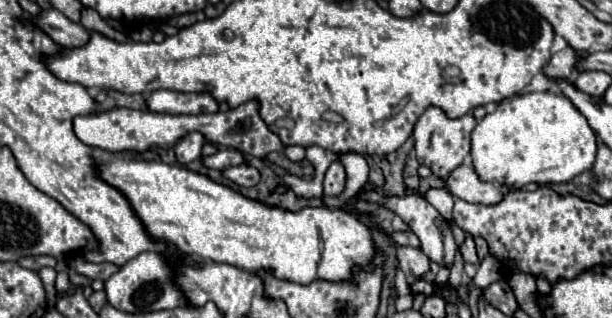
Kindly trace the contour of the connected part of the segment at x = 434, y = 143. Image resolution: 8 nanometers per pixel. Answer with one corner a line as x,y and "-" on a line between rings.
429,107
415,123
413,129
413,139
415,139
415,153
417,153
417,161
425,167
429,167
437,177
447,177
447,173
451,173
453,169
457,169
463,159
469,155
469,139
471,139
471,131
475,129
477,121
471,113
459,117
459,119
449,119
439,107

